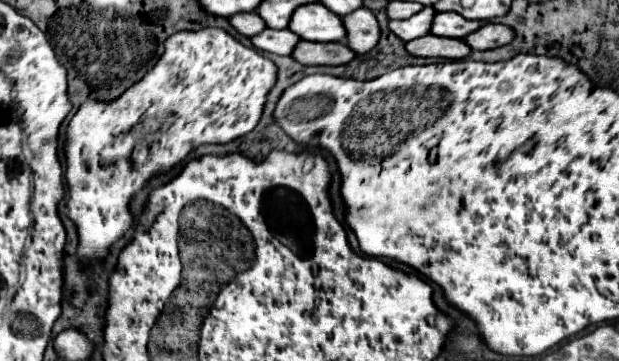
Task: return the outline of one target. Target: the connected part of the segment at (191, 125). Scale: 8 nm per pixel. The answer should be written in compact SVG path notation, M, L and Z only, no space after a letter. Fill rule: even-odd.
M204 27L198 31L182 31L170 35L166 39L162 57L148 69L146 77L142 77L142 81L136 81L132 87L128 87L118 99L82 103L82 107L76 111L76 115L72 117L66 129L66 143L64 143L66 181L68 181L66 209L68 209L68 217L74 221L78 231L76 257L82 265L86 265L92 281L98 277L104 257L108 257L110 245L116 243L122 237L122 233L132 227L130 199L146 187L150 177L168 173L176 163L184 161L186 155L196 147L200 147L202 143L204 145L230 143L250 133L262 117L268 93L276 85L276 75L278 75L276 65L268 57L260 55L256 49L244 47L236 37L232 37L228 31L220 27ZM170 111L176 113L176 121L160 137L158 145L146 149L144 141L146 133L156 131L162 117ZM142 115L148 115L148 121L131 133ZM128 131L130 131L130 139L127 142L125 137Z

